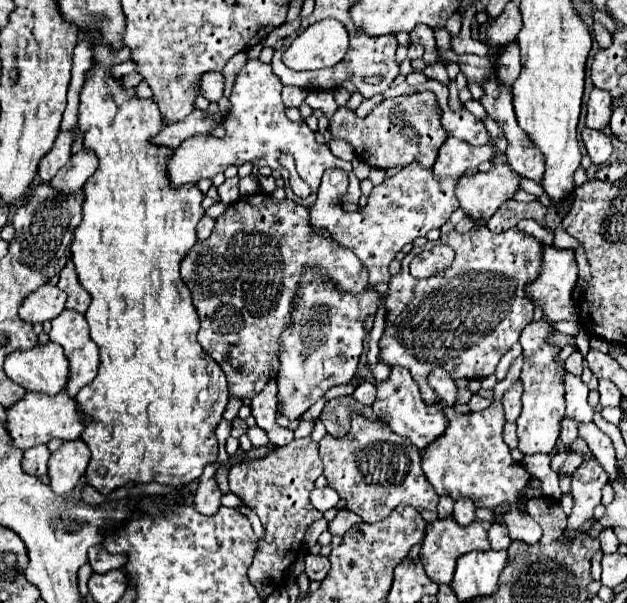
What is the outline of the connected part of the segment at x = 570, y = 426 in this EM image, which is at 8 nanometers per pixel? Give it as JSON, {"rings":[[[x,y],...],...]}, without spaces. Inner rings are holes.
{"rings":[[[567,416],[561,420],[561,434],[559,440],[565,444],[565,450],[569,450],[569,444],[577,438],[577,422],[569,420]]]}

